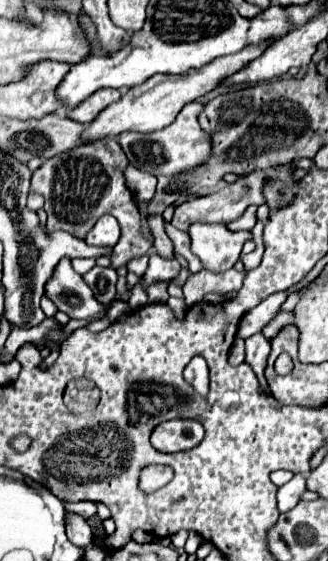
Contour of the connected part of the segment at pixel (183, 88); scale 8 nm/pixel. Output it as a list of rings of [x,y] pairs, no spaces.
[[[249,45],[247,49],[243,49],[235,55],[219,57],[219,59],[211,61],[209,65],[203,65],[201,69],[191,69],[189,73],[183,73],[183,75],[167,75],[167,73],[153,75],[143,85],[131,87],[127,91],[127,95],[123,95],[119,101],[105,107],[91,123],[85,125],[81,139],[85,143],[91,143],[91,141],[105,139],[109,135],[119,137],[121,133],[127,133],[127,131],[151,133],[151,131],[163,129],[177,117],[179,109],[185,103],[191,103],[197,97],[215,89],[219,85],[219,81],[223,81],[223,77],[227,77],[227,73],[235,73],[235,69],[239,69],[239,65],[243,65],[243,61],[251,61],[251,57],[259,57],[259,53],[263,53],[263,45]]]

